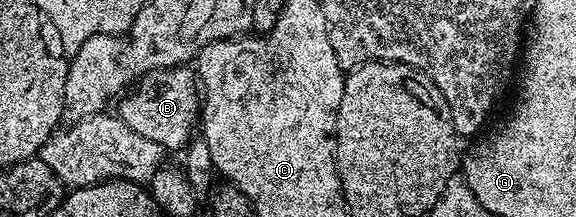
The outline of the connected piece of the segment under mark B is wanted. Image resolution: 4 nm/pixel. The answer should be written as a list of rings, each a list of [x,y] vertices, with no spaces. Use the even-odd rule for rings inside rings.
[[[190,66],[166,67],[147,71],[118,100],[117,114],[141,137],[157,141],[168,152],[183,149],[197,131],[201,119],[201,91],[197,86],[197,75]]]

